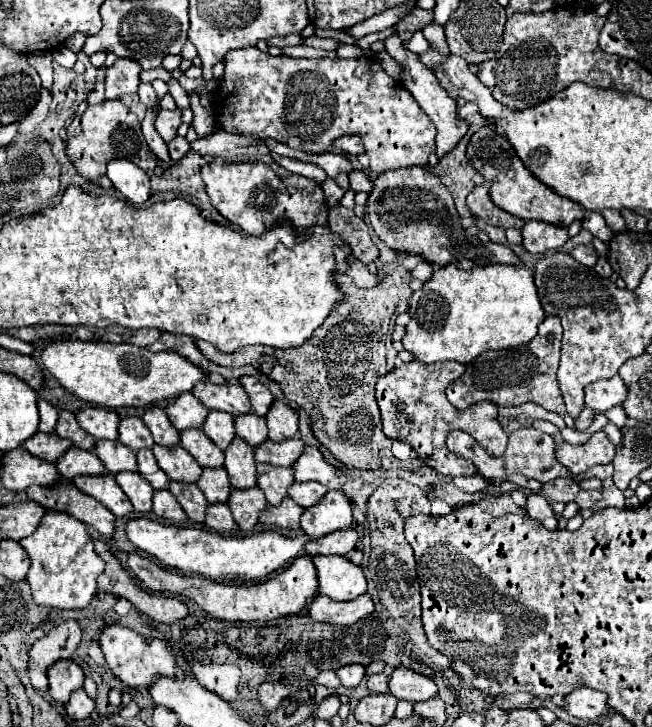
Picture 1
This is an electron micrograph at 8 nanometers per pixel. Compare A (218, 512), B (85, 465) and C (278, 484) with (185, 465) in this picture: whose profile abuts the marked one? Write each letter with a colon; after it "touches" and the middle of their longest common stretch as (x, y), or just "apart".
A: apart
B: apart
C: apart

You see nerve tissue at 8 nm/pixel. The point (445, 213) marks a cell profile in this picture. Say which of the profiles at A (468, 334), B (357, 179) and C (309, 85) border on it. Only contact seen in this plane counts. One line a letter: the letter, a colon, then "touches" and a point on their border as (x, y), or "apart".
A: touches (479, 266)
B: touches (372, 185)
C: touches (403, 167)

